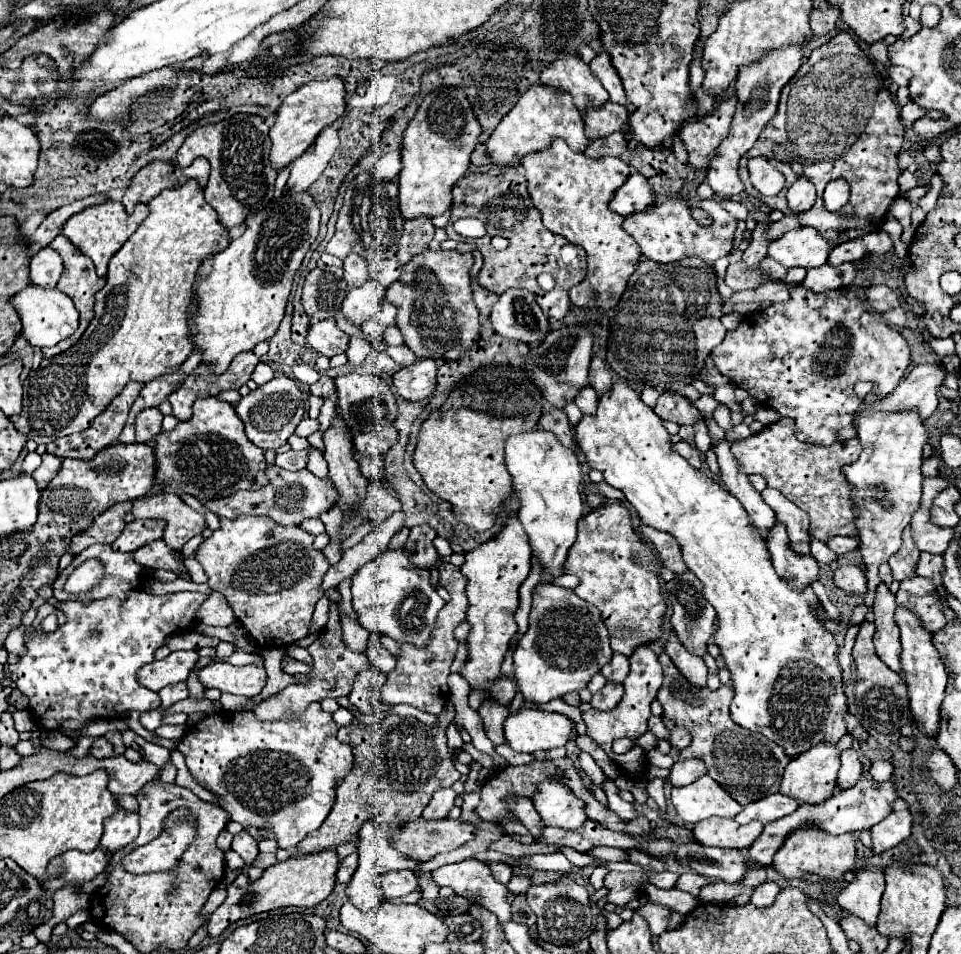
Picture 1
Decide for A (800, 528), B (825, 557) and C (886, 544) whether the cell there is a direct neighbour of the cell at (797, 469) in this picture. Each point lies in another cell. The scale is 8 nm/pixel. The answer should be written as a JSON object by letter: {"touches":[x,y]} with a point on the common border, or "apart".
{"A":{"touches":[795,506]},"B":{"touches":[819,540]},"C":{"touches":[852,491]}}

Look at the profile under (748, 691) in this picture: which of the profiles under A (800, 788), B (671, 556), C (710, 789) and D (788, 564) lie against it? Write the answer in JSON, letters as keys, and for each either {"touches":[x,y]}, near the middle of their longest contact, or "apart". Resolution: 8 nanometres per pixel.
{"A":{"touches":[811,747]},"B":{"touches":[673,538]},"C":"apart","D":{"touches":[777,573]}}

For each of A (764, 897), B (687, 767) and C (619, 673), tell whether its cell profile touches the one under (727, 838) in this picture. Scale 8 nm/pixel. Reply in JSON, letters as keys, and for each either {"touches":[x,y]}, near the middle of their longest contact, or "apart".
{"A":"apart","B":"apart","C":"apart"}

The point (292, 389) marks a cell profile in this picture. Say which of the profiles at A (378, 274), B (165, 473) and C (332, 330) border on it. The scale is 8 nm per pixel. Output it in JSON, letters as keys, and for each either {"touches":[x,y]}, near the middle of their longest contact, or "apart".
{"A":"apart","B":{"touches":[244,430]},"C":"apart"}

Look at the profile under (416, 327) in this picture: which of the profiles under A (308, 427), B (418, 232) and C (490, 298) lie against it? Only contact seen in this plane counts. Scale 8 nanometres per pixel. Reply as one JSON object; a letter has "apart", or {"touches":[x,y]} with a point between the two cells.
{"A":"apart","B":{"touches":[413,256]},"C":{"touches":[473,297]}}

